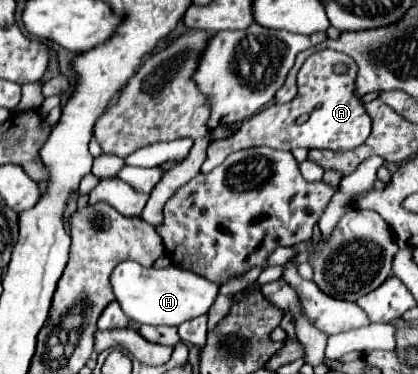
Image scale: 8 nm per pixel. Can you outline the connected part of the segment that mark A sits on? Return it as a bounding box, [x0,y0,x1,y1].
[202,49,372,173]

